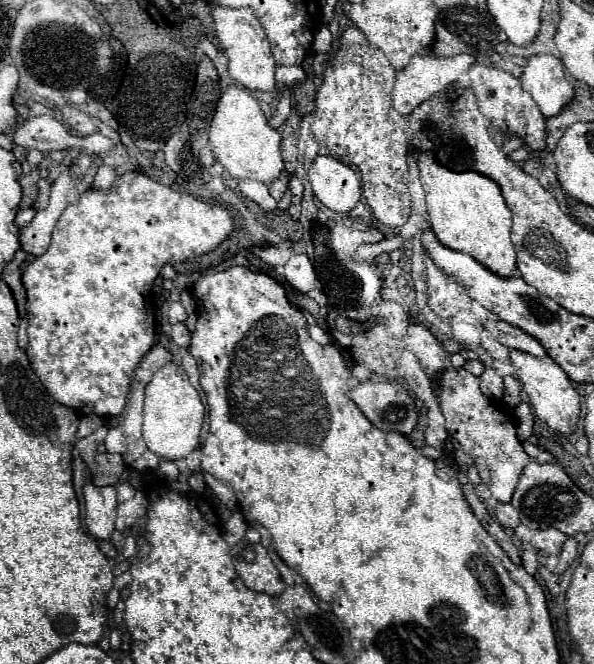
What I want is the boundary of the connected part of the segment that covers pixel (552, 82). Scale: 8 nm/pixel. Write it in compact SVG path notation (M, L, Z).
M536 54L528 58L520 84L532 94L544 118L554 116L574 94L570 82L564 78L564 66L554 54Z

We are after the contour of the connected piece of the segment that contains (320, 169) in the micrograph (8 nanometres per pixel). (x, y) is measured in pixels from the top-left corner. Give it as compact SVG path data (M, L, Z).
M322 154L312 160L308 180L318 200L334 212L350 212L360 200L358 172L330 154Z

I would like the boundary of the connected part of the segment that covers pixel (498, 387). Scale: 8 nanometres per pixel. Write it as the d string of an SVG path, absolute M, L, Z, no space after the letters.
M486 368L480 376L480 390L486 398L500 398L502 396L502 376L494 368Z

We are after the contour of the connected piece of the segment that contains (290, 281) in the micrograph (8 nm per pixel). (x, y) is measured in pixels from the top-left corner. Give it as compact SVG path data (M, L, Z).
M292 256L284 264L284 280L292 290L302 292L302 294L312 292L315 288L319 288L320 284L306 256Z

